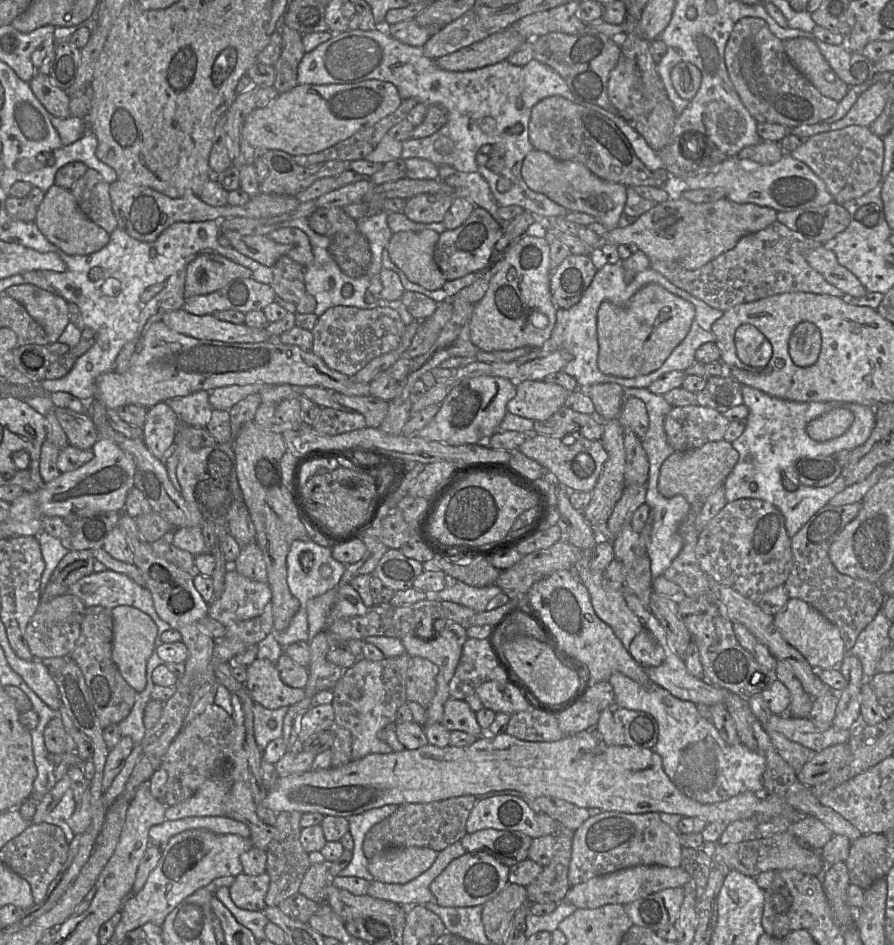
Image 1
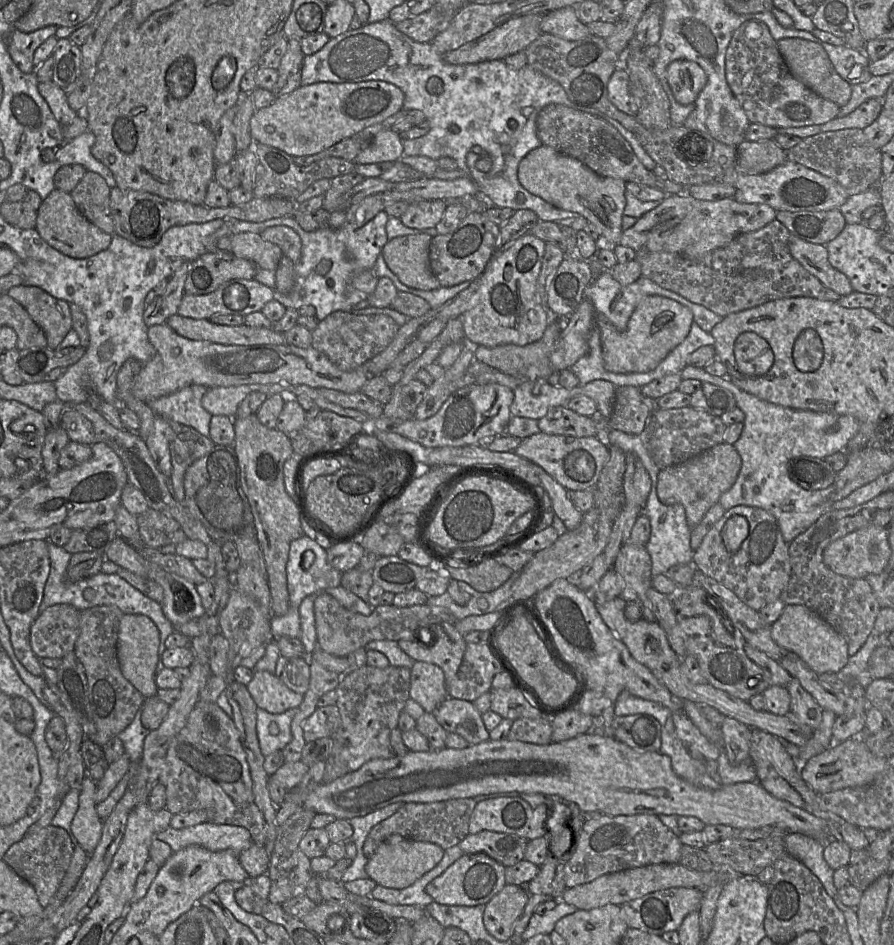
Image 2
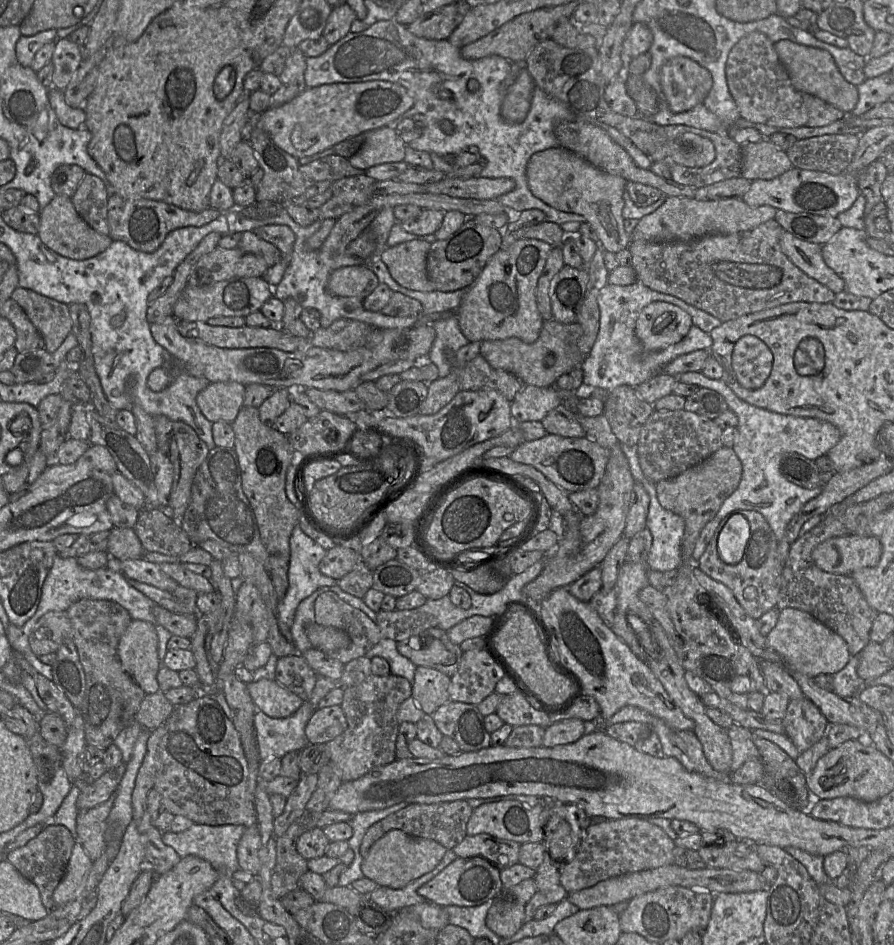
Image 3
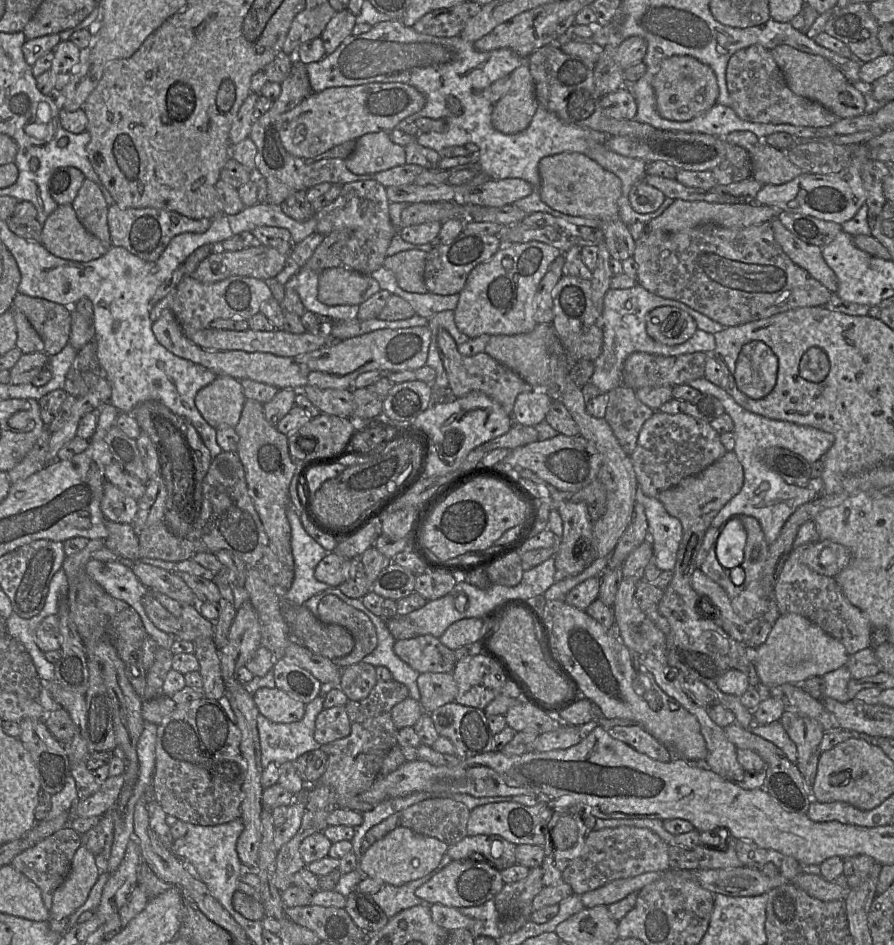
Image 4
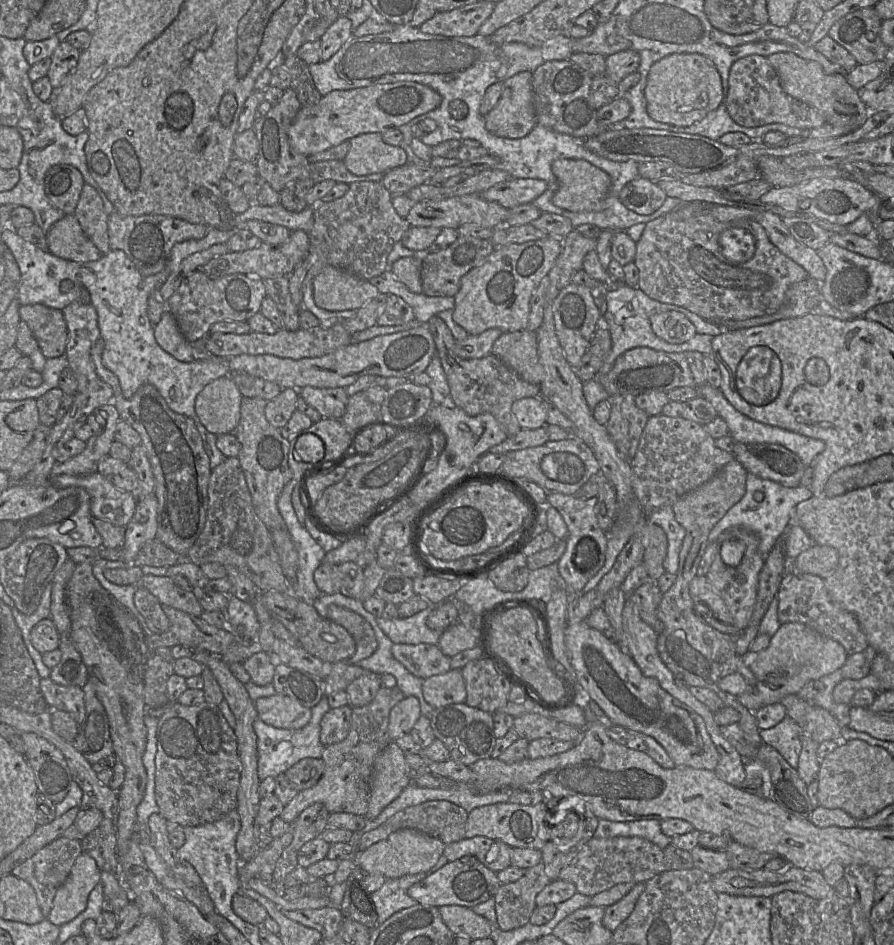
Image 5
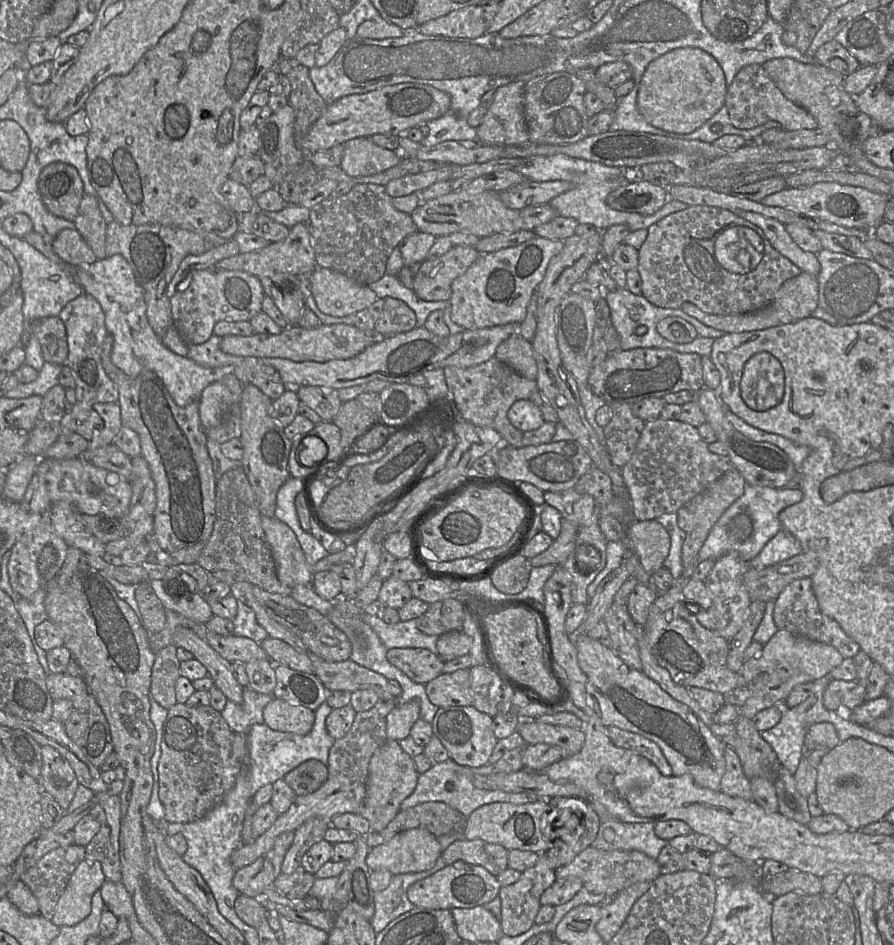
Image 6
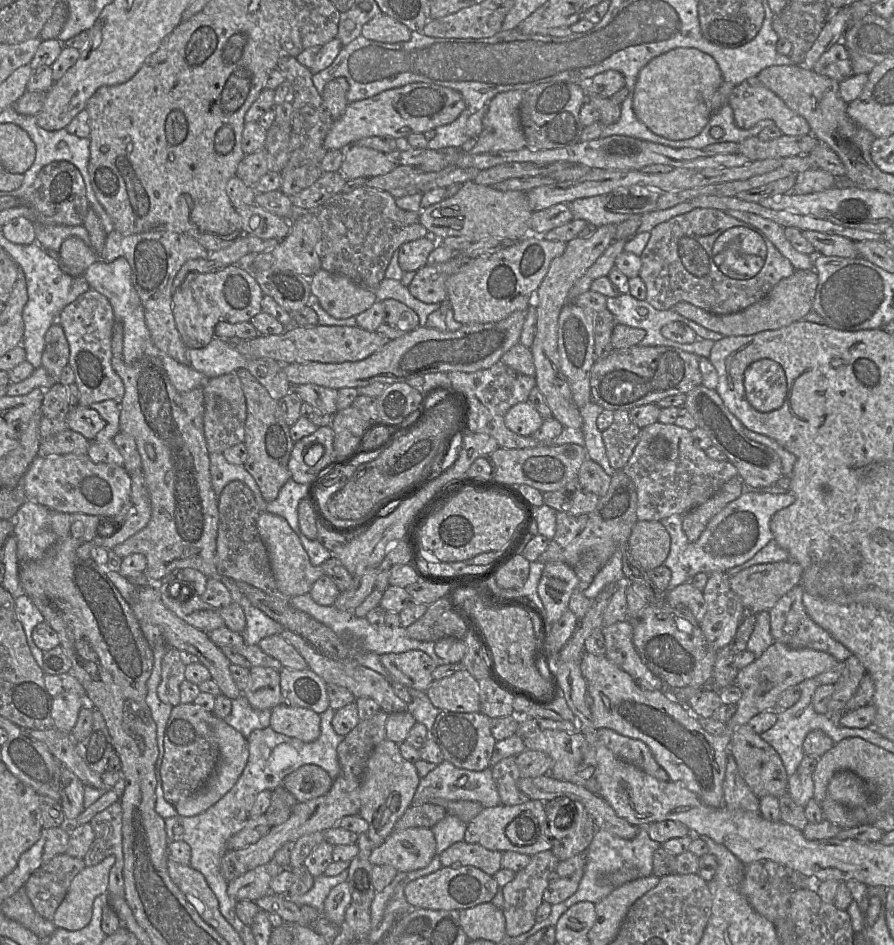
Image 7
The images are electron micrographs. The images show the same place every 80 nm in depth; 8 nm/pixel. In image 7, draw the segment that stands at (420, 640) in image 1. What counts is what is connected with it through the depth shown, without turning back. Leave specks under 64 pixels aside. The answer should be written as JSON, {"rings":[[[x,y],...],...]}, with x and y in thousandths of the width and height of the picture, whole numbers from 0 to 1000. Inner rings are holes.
{"rings":[[[471,688],[432,691],[425,693],[425,698],[437,722],[475,732],[484,721],[483,711],[489,706],[484,697]]]}

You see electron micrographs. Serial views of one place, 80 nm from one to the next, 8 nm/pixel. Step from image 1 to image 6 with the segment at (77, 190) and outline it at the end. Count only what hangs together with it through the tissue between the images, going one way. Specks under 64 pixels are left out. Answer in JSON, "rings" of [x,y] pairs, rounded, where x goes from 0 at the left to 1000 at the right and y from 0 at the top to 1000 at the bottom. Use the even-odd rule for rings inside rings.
{"rings":[[[96,204],[94,205],[83,236],[107,272],[111,275],[119,273],[121,237],[113,225],[106,208]]]}

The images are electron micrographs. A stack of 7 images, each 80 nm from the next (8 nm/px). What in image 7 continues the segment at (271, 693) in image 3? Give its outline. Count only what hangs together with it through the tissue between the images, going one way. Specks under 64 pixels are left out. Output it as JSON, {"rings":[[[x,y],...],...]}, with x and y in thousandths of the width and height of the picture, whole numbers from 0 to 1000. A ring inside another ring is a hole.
{"rings":[[[313,745],[303,750],[302,769],[322,780],[350,785],[359,776],[358,761],[350,751]]]}

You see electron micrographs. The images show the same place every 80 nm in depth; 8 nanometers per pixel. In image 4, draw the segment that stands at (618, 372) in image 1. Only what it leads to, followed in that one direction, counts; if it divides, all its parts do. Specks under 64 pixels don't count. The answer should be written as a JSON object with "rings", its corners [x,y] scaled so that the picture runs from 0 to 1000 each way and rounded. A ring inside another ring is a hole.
{"rings":[[[735,325],[723,334],[724,353],[743,365],[763,364],[773,358],[780,348],[777,339],[756,325]]]}

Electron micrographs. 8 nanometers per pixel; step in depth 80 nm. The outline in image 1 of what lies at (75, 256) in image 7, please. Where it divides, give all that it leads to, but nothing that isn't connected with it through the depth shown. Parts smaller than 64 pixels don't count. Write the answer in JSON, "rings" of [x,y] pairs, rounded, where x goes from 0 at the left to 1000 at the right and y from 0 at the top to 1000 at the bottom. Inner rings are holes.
{"rings":[[[63,195],[50,204],[41,222],[39,236],[58,258],[77,270],[98,270],[109,267],[123,255],[123,248],[92,224],[79,201]]]}

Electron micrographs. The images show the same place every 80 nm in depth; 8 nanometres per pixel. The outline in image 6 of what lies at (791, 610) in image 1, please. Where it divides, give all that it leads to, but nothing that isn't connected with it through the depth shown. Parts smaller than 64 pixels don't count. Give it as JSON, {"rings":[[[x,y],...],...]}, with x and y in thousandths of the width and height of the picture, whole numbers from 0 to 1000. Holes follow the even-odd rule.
{"rings":[[[871,666],[855,683],[851,693],[832,698],[827,711],[834,722],[839,737],[829,748],[826,748],[827,756],[842,761],[853,750],[876,746],[890,726],[926,714],[943,697],[944,695],[930,683],[889,673],[880,667]]]}

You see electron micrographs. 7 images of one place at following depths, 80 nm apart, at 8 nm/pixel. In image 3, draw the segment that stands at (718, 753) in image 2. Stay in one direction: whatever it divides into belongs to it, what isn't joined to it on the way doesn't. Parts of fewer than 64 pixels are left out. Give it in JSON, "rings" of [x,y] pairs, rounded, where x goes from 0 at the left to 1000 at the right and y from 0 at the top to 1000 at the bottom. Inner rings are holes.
{"rings":[[[698,747],[682,761],[677,762],[677,765],[680,768],[702,763],[727,767],[736,778],[743,799],[756,802],[770,816],[799,824],[814,825],[814,819],[801,816],[792,806],[776,774],[755,772],[743,762],[710,747]]]}

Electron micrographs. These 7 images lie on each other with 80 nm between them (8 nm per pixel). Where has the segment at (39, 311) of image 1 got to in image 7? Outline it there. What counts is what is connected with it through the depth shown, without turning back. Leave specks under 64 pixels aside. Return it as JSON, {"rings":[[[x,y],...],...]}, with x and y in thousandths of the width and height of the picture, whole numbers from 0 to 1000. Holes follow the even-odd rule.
{"rings":[[[59,342],[50,353],[47,388],[62,404],[66,404],[69,392],[77,383],[77,363],[67,342]]]}

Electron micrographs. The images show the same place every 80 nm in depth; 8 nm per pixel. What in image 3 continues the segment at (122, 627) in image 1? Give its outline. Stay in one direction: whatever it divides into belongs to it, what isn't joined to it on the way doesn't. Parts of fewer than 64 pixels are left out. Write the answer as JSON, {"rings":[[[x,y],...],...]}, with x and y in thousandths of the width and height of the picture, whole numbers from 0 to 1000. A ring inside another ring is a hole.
{"rings":[[[148,655],[133,677],[132,695],[163,735],[179,731],[176,712],[183,704],[177,694],[177,672],[168,658]]]}

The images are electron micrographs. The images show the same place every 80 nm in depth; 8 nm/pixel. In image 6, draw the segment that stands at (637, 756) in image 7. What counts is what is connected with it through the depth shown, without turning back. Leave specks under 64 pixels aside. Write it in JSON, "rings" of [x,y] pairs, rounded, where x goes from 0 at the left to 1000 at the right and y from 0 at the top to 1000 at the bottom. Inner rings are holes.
{"rings":[[[678,768],[677,776],[685,786],[694,792],[709,795],[730,807],[743,821],[753,820],[752,813],[738,790],[723,780],[696,772],[688,768]]]}

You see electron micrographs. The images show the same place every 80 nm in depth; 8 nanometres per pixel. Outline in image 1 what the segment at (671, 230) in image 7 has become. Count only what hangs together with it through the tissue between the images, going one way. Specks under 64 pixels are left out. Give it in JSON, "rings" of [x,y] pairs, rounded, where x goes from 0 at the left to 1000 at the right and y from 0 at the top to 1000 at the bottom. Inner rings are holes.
{"rings":[[[867,234],[853,243],[829,251],[822,261],[779,286],[739,275],[727,275],[727,284],[756,304],[808,330],[830,321],[883,309],[943,314],[943,308],[925,298],[902,275],[902,270],[918,259]]]}

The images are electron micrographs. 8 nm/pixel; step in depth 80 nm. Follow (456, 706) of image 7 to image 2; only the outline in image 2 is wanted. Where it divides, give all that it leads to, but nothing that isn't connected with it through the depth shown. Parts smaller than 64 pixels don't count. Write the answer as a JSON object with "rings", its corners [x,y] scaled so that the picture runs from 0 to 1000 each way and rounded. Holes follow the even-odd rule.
{"rings":[[[464,699],[459,708],[457,735],[477,754],[487,754],[502,738],[496,709],[483,702]]]}

